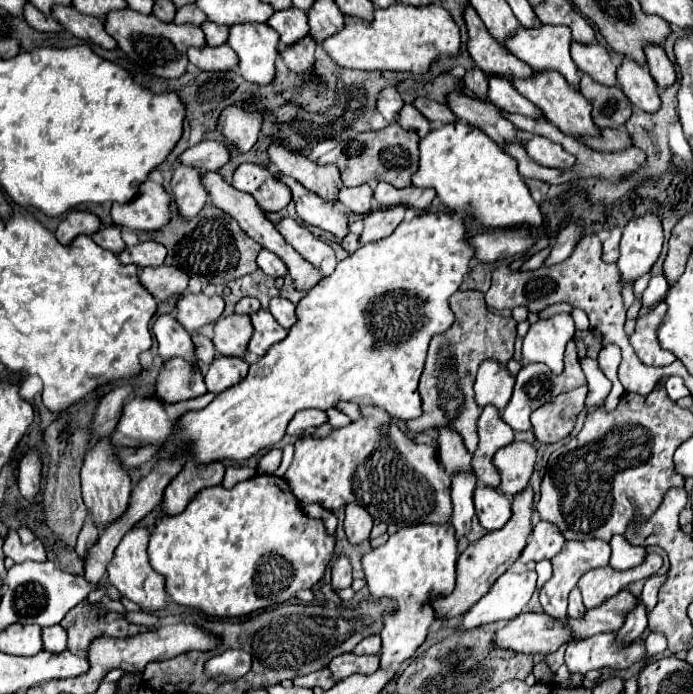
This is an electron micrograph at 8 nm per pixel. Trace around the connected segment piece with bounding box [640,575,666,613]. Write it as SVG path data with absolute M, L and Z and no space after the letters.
M656 575L652 577L650 581L646 581L640 598L646 606L647 613L649 613L658 602L658 589L660 589L660 583L666 575Z

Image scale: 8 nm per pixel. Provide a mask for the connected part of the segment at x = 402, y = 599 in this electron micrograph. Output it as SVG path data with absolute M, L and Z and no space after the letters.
M450 523L402 527L398 533L390 535L382 547L364 555L362 567L372 599L380 601L386 597L396 601L396 609L392 613L382 613L382 669L390 663L402 663L410 659L414 651L424 643L426 633L436 619L432 601L452 593L454 589L456 559L458 543Z

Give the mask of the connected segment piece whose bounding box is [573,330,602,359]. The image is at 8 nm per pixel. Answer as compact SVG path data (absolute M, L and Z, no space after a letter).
M576 330L573 340L577 341L580 338L583 343L587 346L587 354L586 356L591 359L597 359L599 352L602 349L599 341L593 337L593 335L589 330L586 331L578 331Z

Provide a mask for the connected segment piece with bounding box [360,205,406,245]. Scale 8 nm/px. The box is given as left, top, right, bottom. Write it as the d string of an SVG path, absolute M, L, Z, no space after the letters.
M398 205L392 209L378 209L378 211L368 213L364 217L364 229L360 233L360 245L388 237L400 225L404 211L406 211L406 207Z

